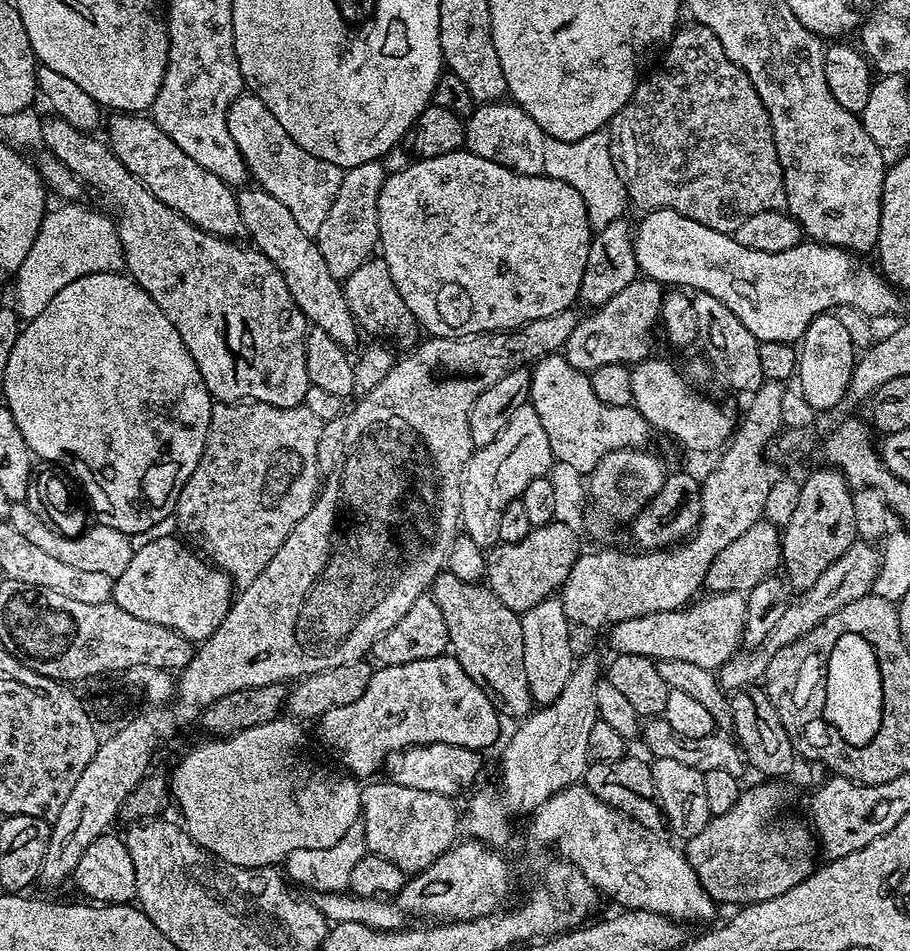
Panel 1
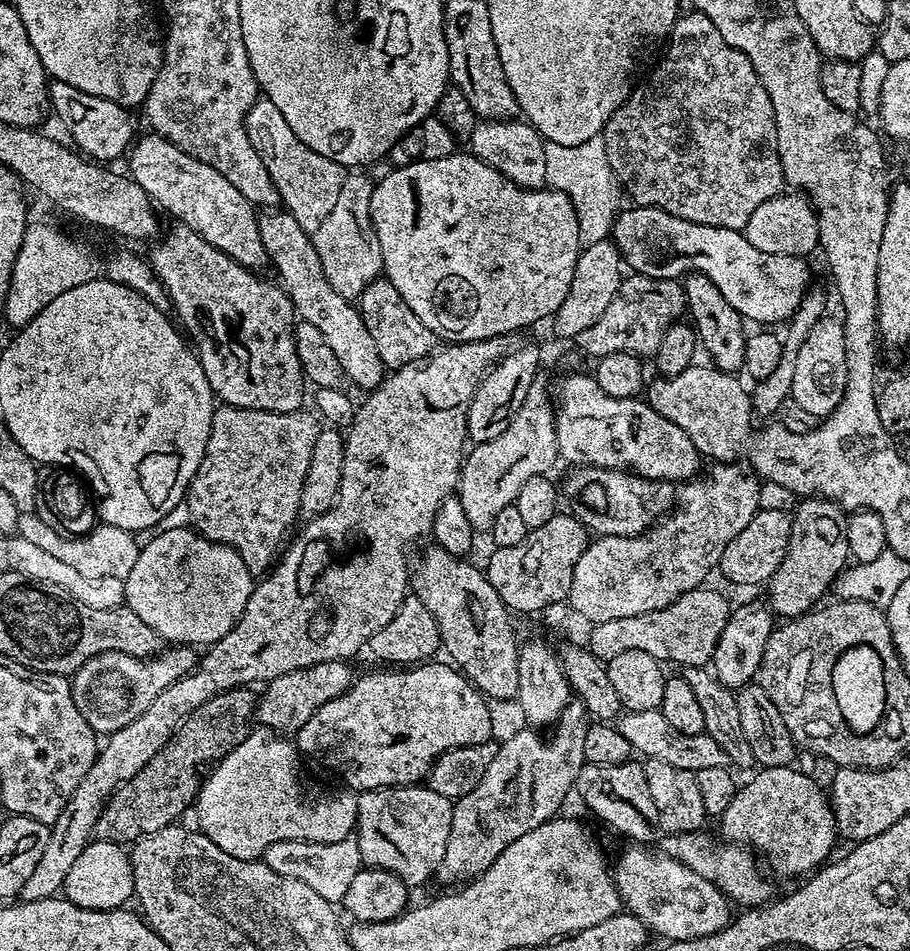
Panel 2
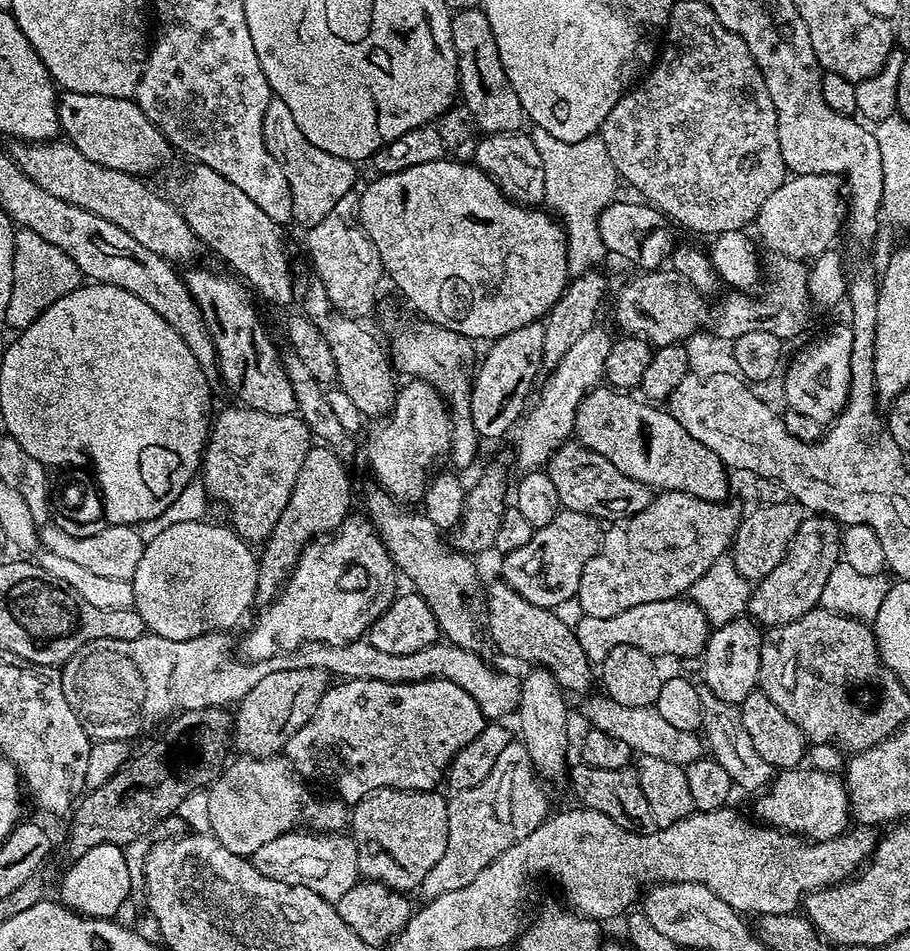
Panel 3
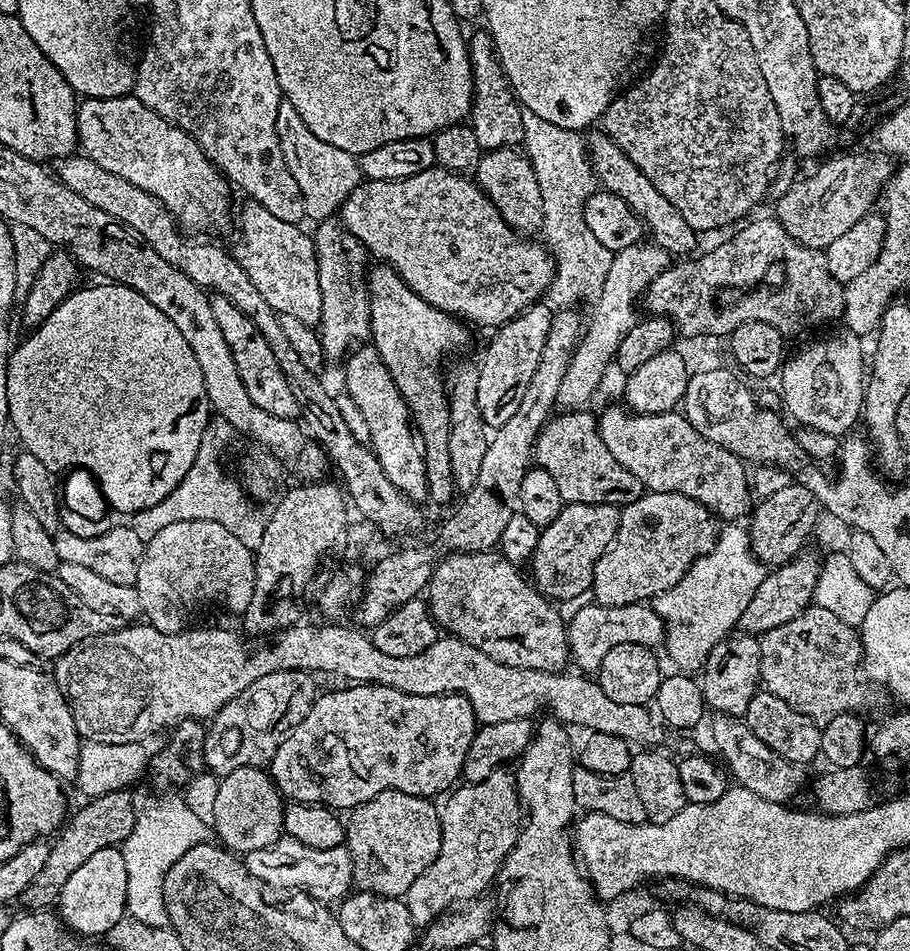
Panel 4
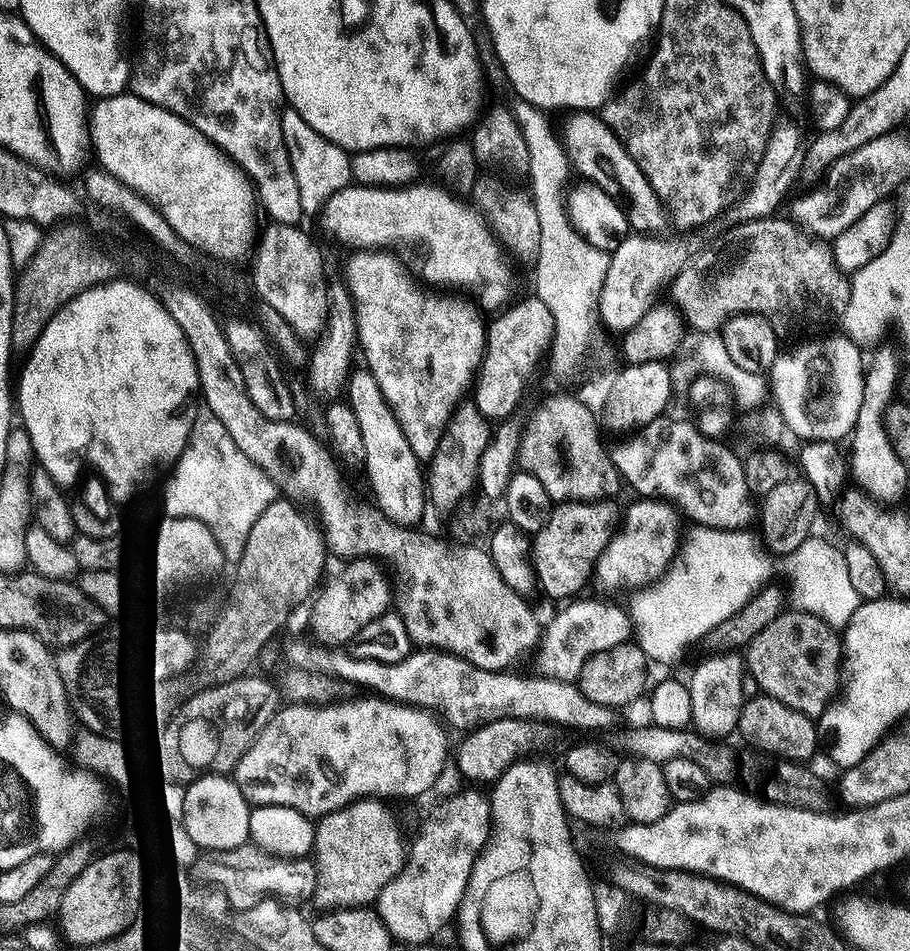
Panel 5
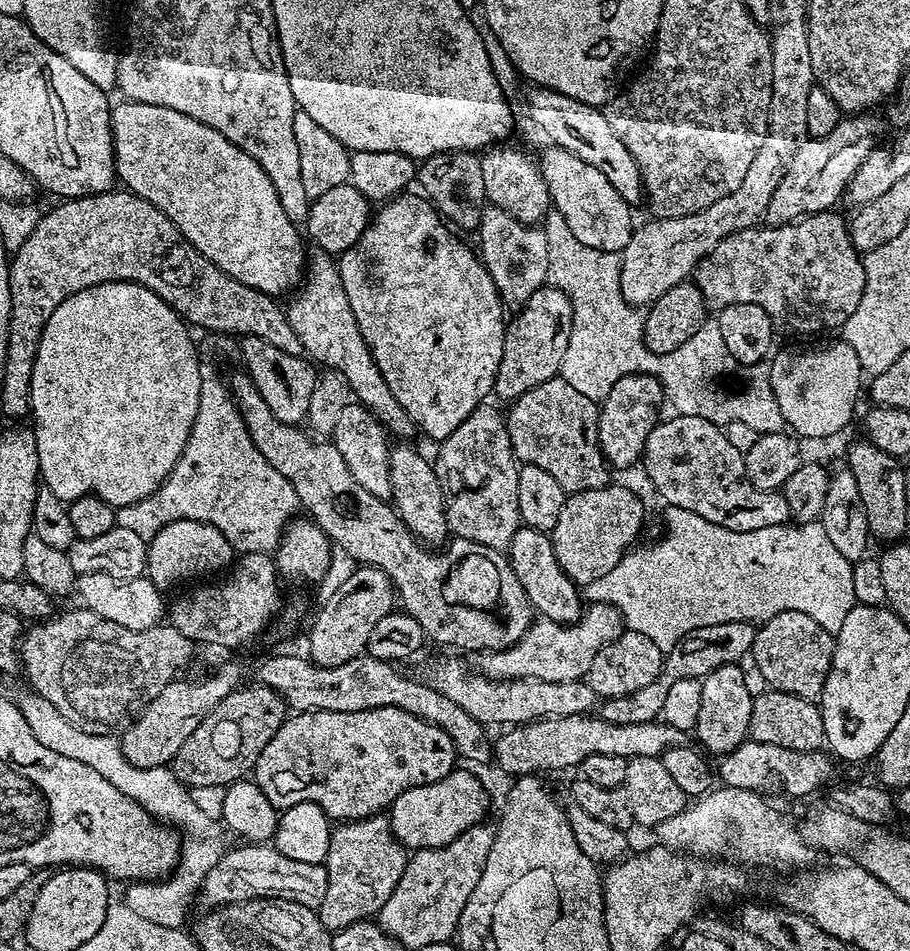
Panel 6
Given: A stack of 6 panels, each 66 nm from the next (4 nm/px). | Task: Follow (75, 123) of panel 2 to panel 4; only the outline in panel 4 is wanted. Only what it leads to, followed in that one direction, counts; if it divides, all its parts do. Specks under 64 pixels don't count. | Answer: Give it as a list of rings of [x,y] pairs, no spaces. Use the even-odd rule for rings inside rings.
[[[134,94],[101,100],[81,99],[76,109],[76,135],[83,155],[102,166],[103,170],[120,175],[156,198],[181,229],[189,228],[189,233],[202,234],[198,232],[227,226],[230,184],[225,173],[209,160],[204,147],[190,133],[185,132],[181,125],[174,124],[150,110]]]

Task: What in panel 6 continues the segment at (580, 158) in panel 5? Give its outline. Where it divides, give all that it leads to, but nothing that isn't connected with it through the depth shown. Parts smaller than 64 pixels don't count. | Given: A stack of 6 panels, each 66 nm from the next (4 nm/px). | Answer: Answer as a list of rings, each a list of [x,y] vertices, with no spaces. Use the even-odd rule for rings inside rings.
[[[529,87],[524,100],[528,103],[528,116],[549,136],[551,143],[557,148],[570,150],[582,162],[590,162],[594,170],[602,175],[618,190],[618,194],[630,206],[645,199],[644,183],[638,170],[638,162],[634,162],[634,154],[626,150],[622,138],[614,134],[610,122],[606,122],[603,111],[597,105],[578,102],[578,98],[570,98],[553,88]]]

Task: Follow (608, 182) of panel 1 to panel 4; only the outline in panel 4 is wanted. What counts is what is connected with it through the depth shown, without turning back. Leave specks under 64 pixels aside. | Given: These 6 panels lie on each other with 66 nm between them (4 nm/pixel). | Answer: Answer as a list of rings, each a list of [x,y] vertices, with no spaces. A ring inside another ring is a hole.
[[[527,110],[522,114],[522,130],[523,151],[534,166],[534,172],[538,174],[543,243],[554,265],[546,296],[553,309],[568,310],[587,296],[595,297],[602,282],[606,282],[609,250],[602,246],[602,242],[598,242],[598,238],[594,238],[594,234],[590,234],[590,226],[586,226],[583,211],[578,210],[597,191],[598,181],[592,172],[585,141],[583,144],[576,137],[579,135],[569,129],[554,126],[554,122],[546,122],[546,118],[538,118],[538,114]]]

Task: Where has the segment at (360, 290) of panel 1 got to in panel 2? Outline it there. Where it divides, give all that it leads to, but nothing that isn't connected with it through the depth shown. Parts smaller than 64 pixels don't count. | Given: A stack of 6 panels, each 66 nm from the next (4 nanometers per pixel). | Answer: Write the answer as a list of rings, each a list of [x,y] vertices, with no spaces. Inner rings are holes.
[[[387,278],[370,281],[366,290],[362,290],[358,307],[362,322],[366,322],[366,330],[370,330],[370,338],[374,338],[374,346],[378,346],[378,358],[382,358],[385,369],[395,370],[404,364],[413,364],[436,351],[438,338],[434,330],[406,306],[402,294],[394,290]]]

